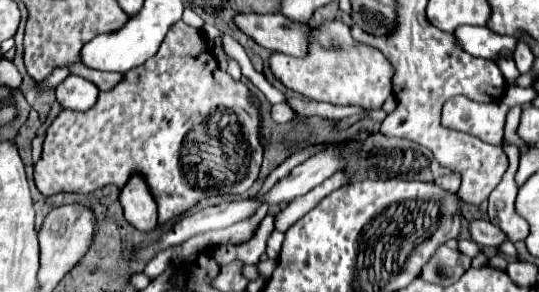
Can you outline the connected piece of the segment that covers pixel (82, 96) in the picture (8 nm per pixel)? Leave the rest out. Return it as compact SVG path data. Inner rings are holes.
M69 75L59 87L57 87L57 101L63 109L73 111L87 111L97 101L99 89L77 75Z

